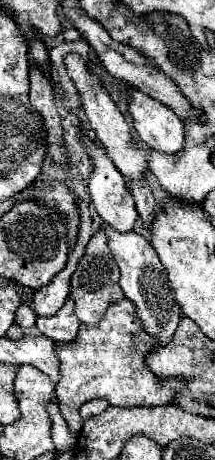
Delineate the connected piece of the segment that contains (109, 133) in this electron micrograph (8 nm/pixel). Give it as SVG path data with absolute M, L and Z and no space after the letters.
M75 52L65 54L65 68L67 68L67 74L73 80L77 92L79 92L81 106L83 106L89 122L91 122L91 128L97 134L97 140L107 150L107 156L113 160L113 164L117 166L117 170L123 174L123 178L127 182L139 180L143 176L145 168L147 168L147 154L133 144L133 140L131 140L131 128L125 122L125 118L119 112L119 108L115 106L115 102L111 100L109 92L105 90L105 86L101 84L101 80L89 72L89 68L85 66L85 62L83 62L83 58L79 54L75 54Z

